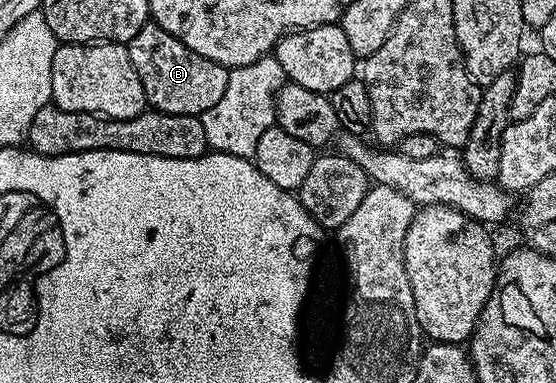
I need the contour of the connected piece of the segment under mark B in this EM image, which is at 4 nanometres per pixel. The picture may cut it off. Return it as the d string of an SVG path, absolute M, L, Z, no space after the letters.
M154 22L144 24L126 47L138 78L142 78L142 90L146 90L146 98L155 111L201 117L226 91L229 69L210 62L210 58L202 58L202 54L194 54L194 50Z

